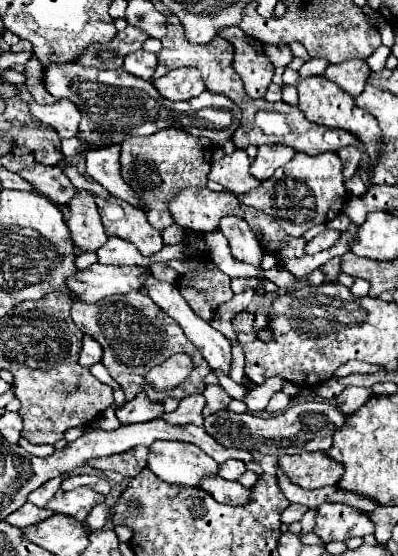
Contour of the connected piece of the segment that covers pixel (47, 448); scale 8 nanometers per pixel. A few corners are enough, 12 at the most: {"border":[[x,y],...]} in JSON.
{"border":[[23,437],[18,445],[38,457],[54,452],[52,445],[33,445]]}

